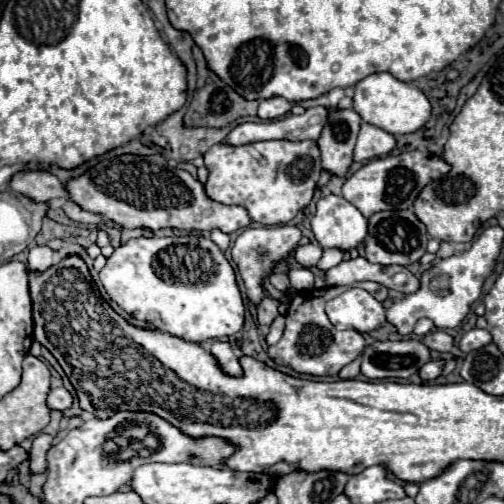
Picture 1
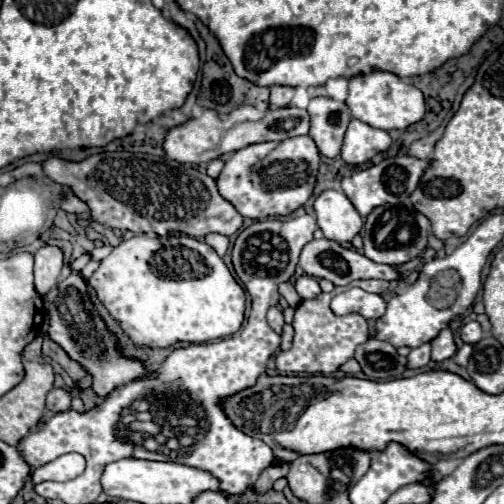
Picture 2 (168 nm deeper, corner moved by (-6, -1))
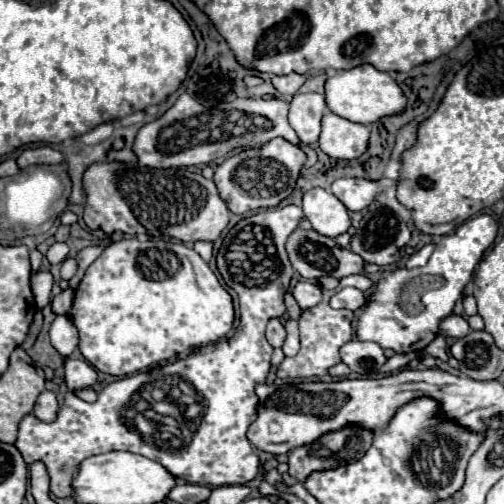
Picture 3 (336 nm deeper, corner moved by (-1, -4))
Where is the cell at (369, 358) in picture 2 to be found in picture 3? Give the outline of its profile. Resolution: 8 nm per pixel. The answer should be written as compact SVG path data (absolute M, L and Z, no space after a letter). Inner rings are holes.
M357 338L341 346L341 360L361 378L381 378L381 366L387 362L377 342L361 342Z

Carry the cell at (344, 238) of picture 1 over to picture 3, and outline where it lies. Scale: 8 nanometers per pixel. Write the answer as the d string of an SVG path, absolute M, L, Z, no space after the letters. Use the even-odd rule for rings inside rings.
M313 188L303 194L303 212L313 230L323 236L337 238L351 228L351 218L343 202L329 190Z

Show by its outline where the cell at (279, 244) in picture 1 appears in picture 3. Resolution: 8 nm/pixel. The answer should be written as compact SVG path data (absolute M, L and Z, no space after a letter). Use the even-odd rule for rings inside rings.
M293 204L283 208L269 208L251 218L241 220L227 232L223 246L219 248L217 254L217 268L225 284L239 294L239 306L241 306L239 328L231 338L223 338L219 342L195 348L183 360L175 360L165 366L155 366L147 372L139 372L123 380L117 380L105 386L95 402L85 402L77 398L73 392L69 392L65 396L63 408L59 410L59 416L49 424L39 422L39 418L33 418L33 414L21 420L15 446L27 464L33 462L45 464L49 472L53 496L57 498L73 496L71 478L75 478L75 470L79 470L79 462L83 462L83 458L105 454L111 450L129 450L141 454L165 466L173 476L209 488L241 486L241 484L249 484L253 478L259 476L261 460L257 450L247 440L245 432L249 424L255 420L255 408L259 404L255 386L259 382L265 382L271 368L273 346L265 338L265 326L271 318L281 318L285 314L283 294L287 292L289 280L293 276L293 266L287 258L285 242L299 228L299 222L303 218L305 218L303 210ZM163 412L181 412L181 416L173 418Z

